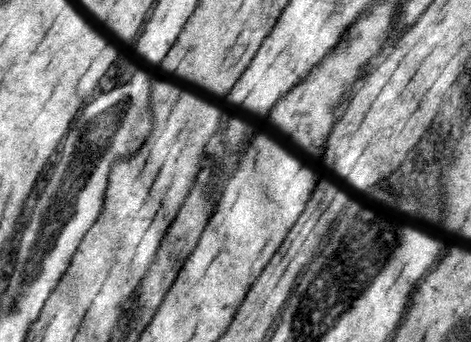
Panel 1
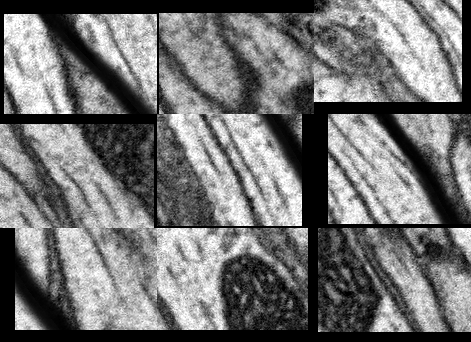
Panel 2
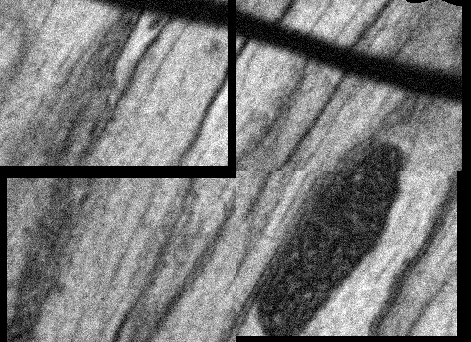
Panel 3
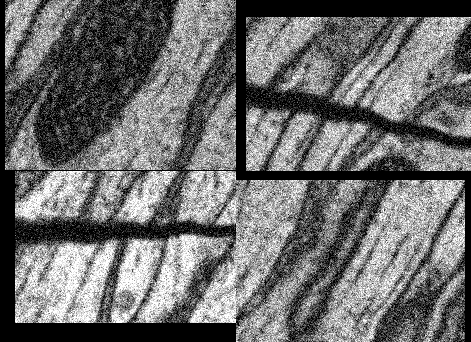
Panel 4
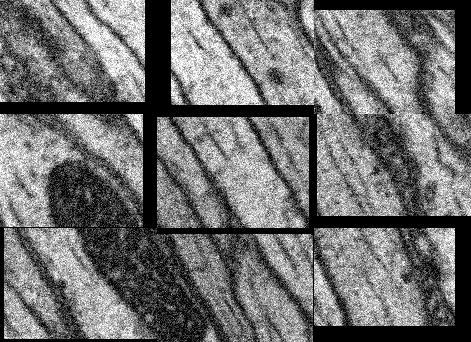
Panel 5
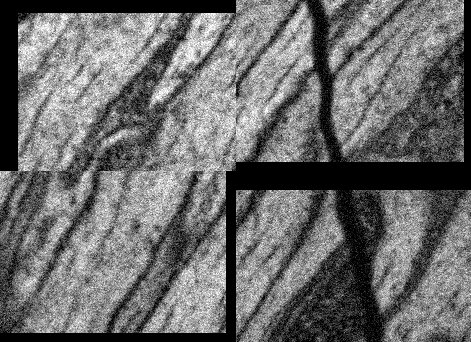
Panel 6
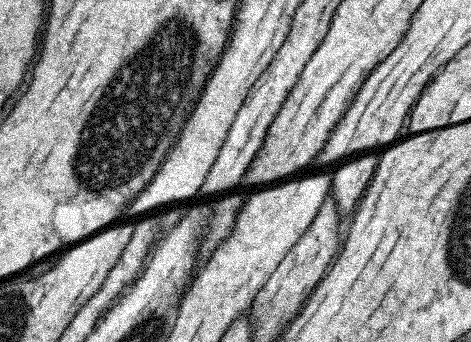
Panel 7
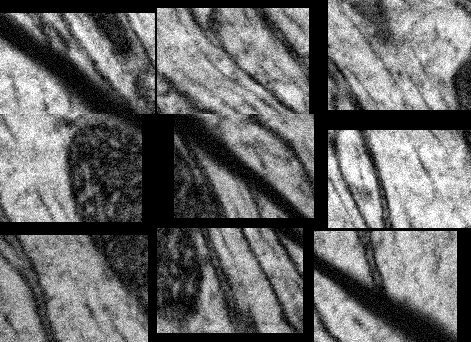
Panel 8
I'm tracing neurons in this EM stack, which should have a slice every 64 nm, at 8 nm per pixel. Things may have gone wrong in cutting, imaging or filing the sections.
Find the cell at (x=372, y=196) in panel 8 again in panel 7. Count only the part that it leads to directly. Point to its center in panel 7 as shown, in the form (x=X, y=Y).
(x=350, y=183)

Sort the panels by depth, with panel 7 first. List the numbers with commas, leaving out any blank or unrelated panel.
7, 8, 4, 2, 5, 3, 6, 1

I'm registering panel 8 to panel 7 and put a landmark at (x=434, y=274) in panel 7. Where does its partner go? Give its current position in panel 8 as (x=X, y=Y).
(x=442, y=64)

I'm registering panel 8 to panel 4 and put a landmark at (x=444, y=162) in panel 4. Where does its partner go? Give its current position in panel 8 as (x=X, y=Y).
(x=38, y=135)

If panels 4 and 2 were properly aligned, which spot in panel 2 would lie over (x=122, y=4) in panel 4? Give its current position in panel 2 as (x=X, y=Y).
(x=275, y=294)

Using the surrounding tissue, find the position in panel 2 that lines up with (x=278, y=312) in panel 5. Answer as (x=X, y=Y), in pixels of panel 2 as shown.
(x=458, y=280)

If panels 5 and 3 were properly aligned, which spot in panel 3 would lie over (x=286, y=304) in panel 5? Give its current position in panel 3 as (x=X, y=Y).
(x=193, y=295)

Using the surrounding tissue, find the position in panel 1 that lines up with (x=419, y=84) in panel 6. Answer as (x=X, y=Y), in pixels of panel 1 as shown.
(x=431, y=107)

